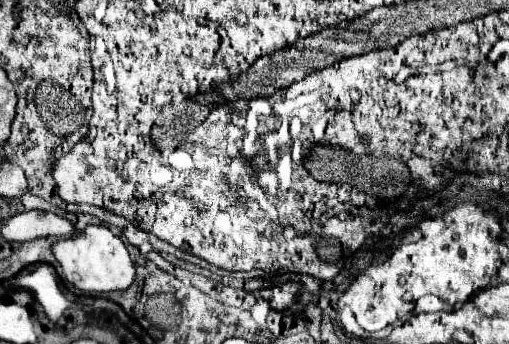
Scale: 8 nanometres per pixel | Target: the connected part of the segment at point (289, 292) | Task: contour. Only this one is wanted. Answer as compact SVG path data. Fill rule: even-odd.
M284 282L284 284L274 284L270 288L260 290L260 296L264 300L268 300L272 310L284 310L284 308L294 304L298 292L300 292L300 284L298 282Z

